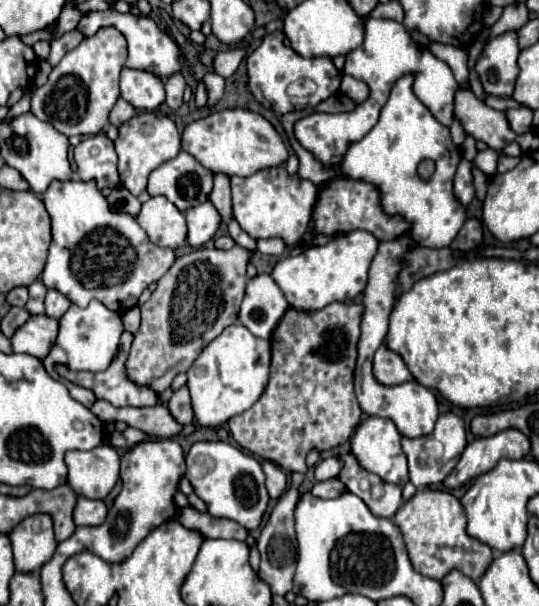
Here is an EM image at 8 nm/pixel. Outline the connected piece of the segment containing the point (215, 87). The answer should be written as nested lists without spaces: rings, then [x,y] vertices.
[[[207,73],[202,80],[208,92],[207,107],[212,108],[224,94],[225,79],[216,73]]]

